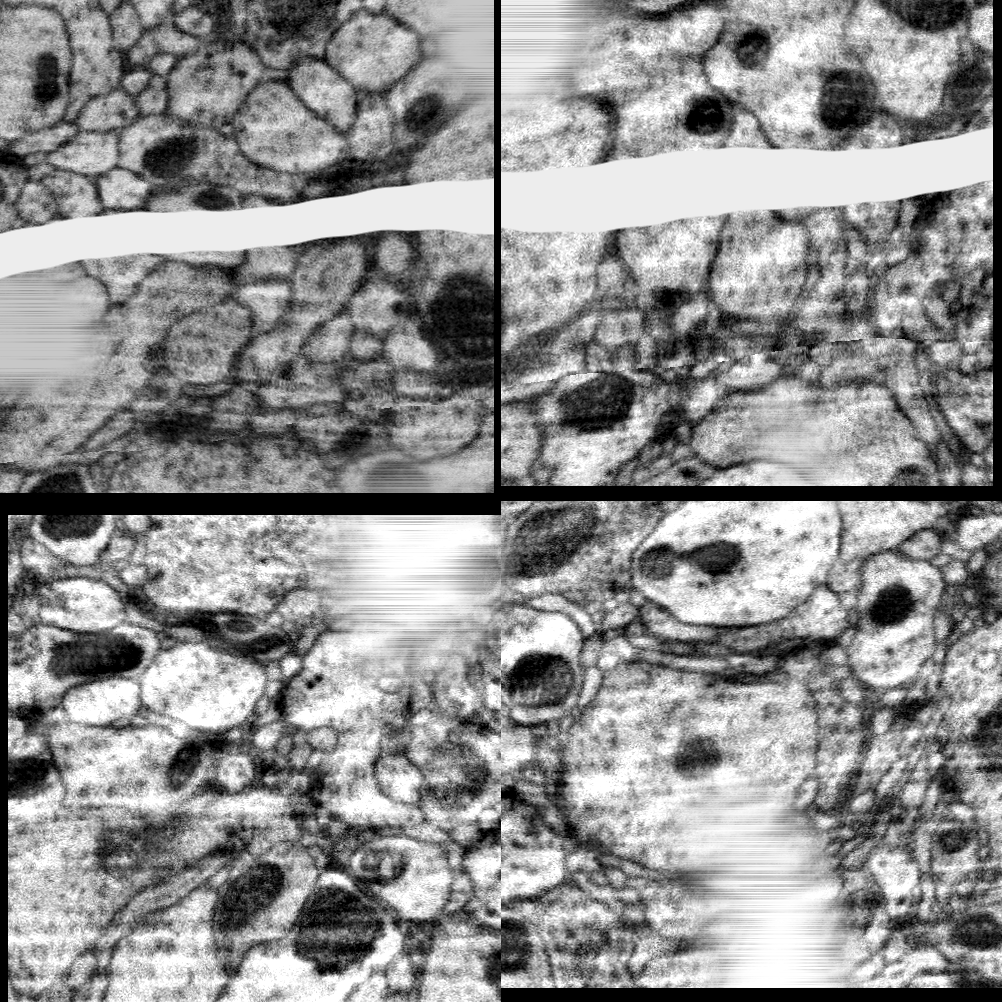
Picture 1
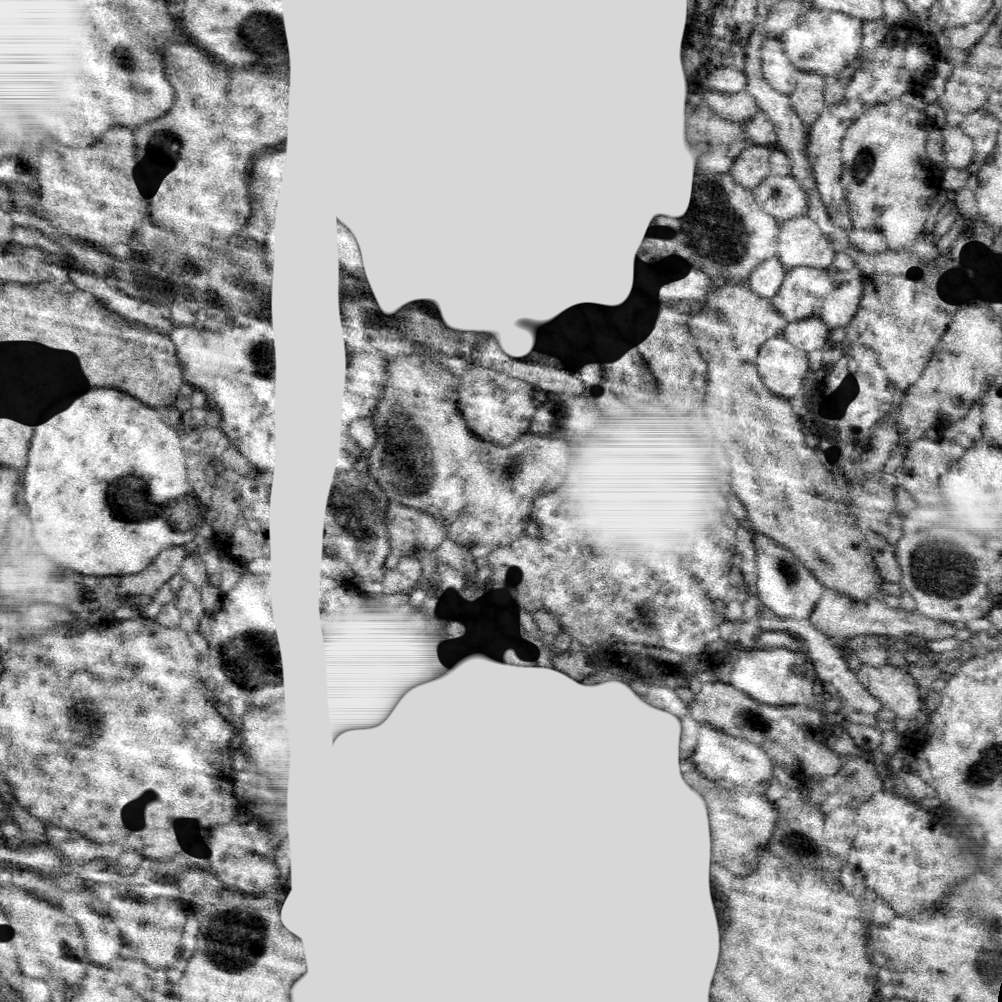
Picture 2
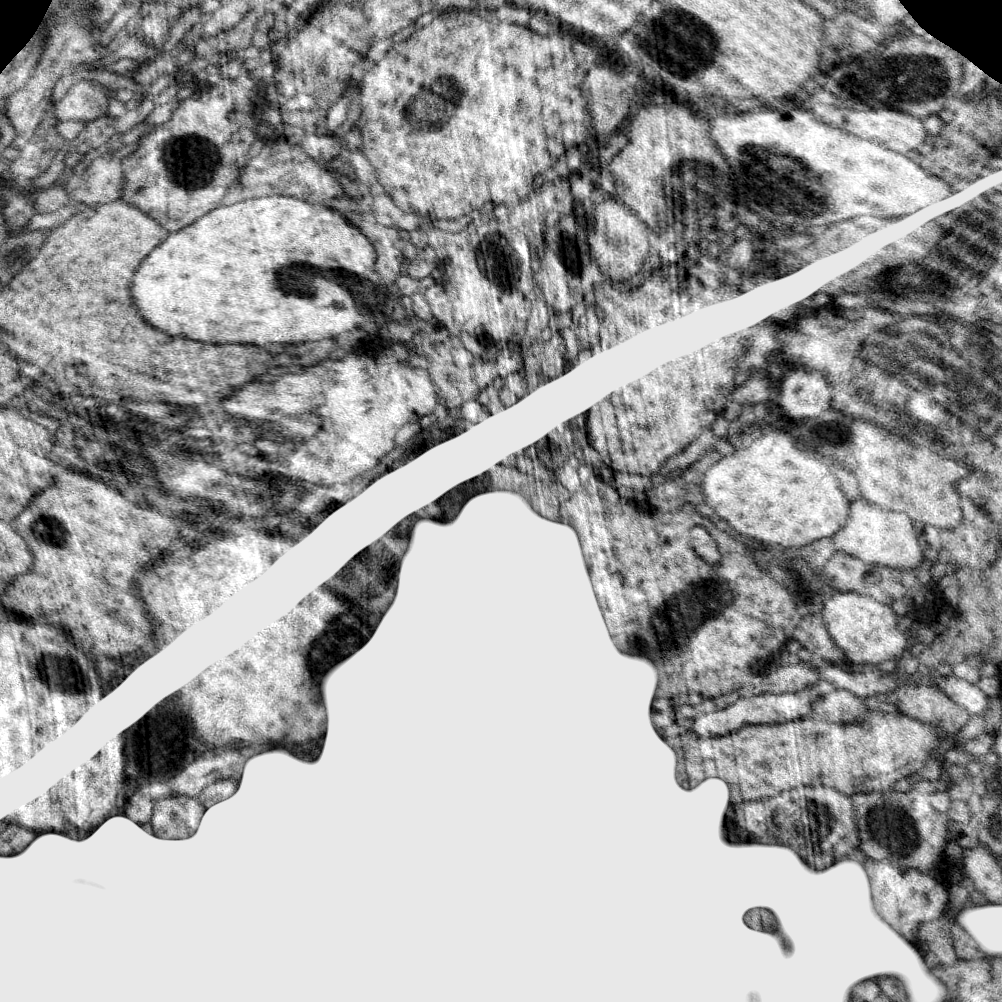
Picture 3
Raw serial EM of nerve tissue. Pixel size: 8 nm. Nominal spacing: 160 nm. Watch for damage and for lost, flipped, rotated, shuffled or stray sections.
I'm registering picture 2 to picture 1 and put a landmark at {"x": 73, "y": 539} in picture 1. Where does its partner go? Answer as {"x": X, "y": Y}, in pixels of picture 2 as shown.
{"x": 790, "y": 610}

